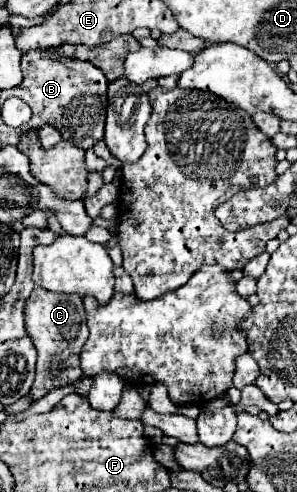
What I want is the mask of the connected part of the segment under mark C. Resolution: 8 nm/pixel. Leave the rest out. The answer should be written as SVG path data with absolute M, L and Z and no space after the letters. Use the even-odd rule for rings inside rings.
M37 286L29 298L29 304L25 306L25 328L39 352L37 376L29 392L31 402L41 400L55 388L75 384L85 376L79 366L79 354L89 336L89 328L85 320L83 300L79 294L53 294Z

